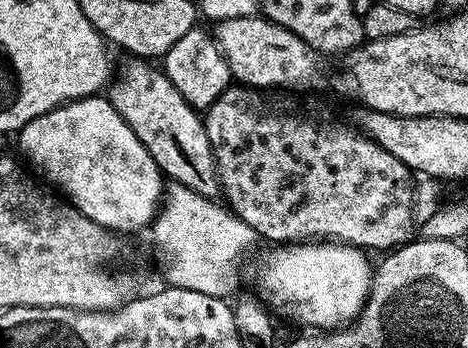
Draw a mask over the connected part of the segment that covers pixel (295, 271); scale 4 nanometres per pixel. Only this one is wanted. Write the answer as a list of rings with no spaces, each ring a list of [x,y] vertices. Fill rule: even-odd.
[[[318,240],[313,244],[278,244],[273,247],[271,254],[266,254],[262,258],[262,263],[258,266],[258,291],[257,297],[268,307],[271,315],[279,314],[282,318],[287,318],[290,322],[295,322],[298,326],[306,326],[302,328],[313,328],[318,332],[329,332],[345,327],[347,324],[353,323],[354,319],[361,314],[366,307],[366,300],[370,297],[370,280],[372,277],[372,262],[370,262],[365,253],[357,246],[347,246],[340,242],[332,242],[329,240]]]

